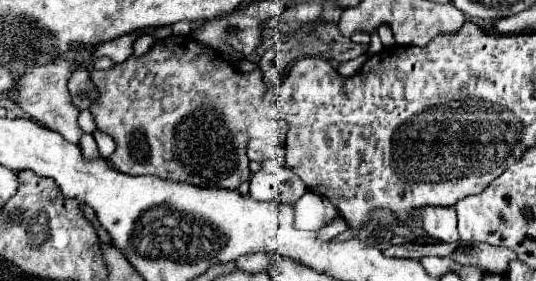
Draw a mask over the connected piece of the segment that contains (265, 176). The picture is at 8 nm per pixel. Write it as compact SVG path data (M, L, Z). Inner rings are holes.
M266 160L250 178L250 198L294 204L306 194L306 184L282 160Z

